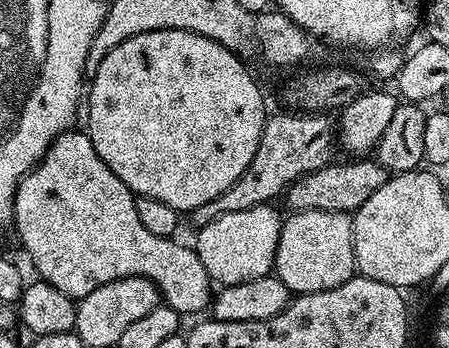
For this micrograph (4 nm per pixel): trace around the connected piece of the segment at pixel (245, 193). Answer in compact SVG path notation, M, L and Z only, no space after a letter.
M322 111L286 112L290 113L271 114L267 118L260 135L260 147L256 147L256 155L252 155L248 171L244 171L244 175L240 175L240 179L236 179L236 183L232 183L232 187L224 191L224 195L216 195L212 203L204 203L204 207L196 207L192 211L195 226L212 223L212 219L228 215L232 211L248 211L248 207L273 202L273 197L281 198L294 182L327 164L330 147L334 145L334 125L326 118L329 116Z

